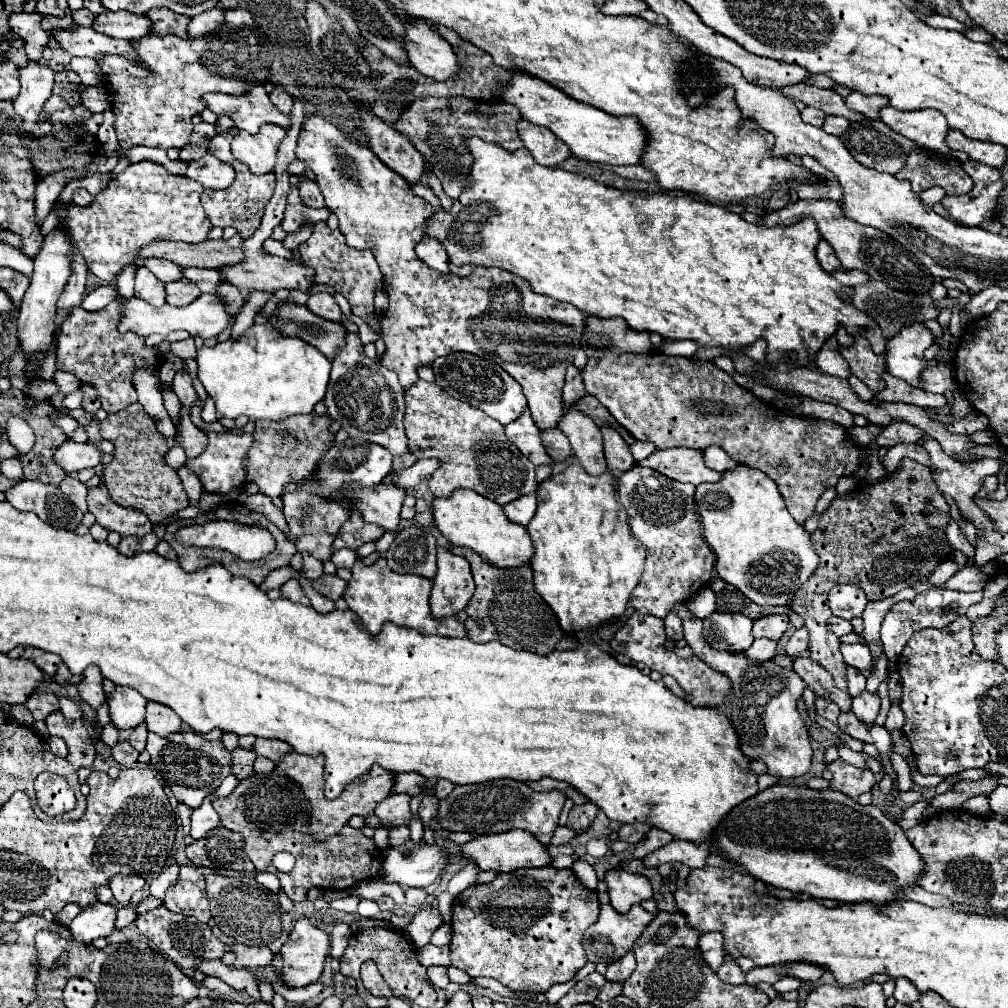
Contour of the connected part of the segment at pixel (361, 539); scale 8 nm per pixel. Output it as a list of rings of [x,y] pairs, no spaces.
[[[351,506],[351,516],[339,530],[339,536],[333,542],[333,550],[341,550],[341,548],[357,550],[359,546],[363,546],[371,540],[379,540],[383,536],[383,532],[385,530],[381,526],[365,522],[357,506]]]

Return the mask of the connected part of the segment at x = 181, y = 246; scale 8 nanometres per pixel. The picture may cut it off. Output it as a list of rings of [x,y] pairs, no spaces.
[[[233,236],[231,240],[205,240],[199,244],[187,244],[187,242],[169,242],[159,240],[153,244],[147,244],[141,248],[141,256],[149,258],[165,258],[171,260],[183,268],[197,266],[197,268],[219,268],[225,264],[235,264],[243,260],[243,254],[239,252],[241,240],[239,236]]]

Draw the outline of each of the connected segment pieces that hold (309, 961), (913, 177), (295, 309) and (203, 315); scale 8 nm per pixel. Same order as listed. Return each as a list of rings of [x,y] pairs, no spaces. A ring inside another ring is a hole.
[[[299,916],[289,934],[289,940],[281,948],[283,980],[293,988],[315,982],[323,972],[329,948],[329,934],[317,928],[311,918]]]
[[[931,150],[911,152],[905,166],[895,176],[909,180],[915,194],[921,194],[931,186],[943,186],[947,194],[965,194],[973,188],[973,180],[955,156]]]
[[[285,300],[275,308],[277,316],[277,328],[285,336],[297,336],[305,340],[307,344],[321,350],[327,358],[335,358],[339,354],[339,348],[345,344],[347,330],[343,322],[331,322],[315,316],[307,306]]]
[[[201,294],[197,300],[193,300],[191,304],[177,308],[171,304],[165,304],[161,308],[155,308],[139,298],[131,298],[123,304],[123,318],[119,324],[119,332],[135,332],[141,336],[149,336],[149,334],[163,334],[167,336],[173,330],[187,330],[191,336],[201,336],[201,338],[217,338],[227,324],[233,320],[231,314],[227,314],[227,310],[223,308],[223,300],[219,300],[215,294]]]

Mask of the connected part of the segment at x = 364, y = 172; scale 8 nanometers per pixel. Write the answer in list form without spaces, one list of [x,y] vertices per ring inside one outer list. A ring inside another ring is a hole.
[[[311,116],[305,120],[297,142],[297,158],[309,164],[315,174],[315,182],[321,188],[325,204],[339,218],[339,230],[345,234],[347,244],[357,250],[371,250],[377,258],[377,264],[383,274],[383,288],[389,296],[389,308],[381,316],[383,338],[387,344],[385,354],[381,356],[381,364],[393,370],[399,376],[401,386],[407,390],[411,384],[419,380],[417,370],[421,366],[431,366],[437,356],[447,356],[451,352],[469,352],[475,356],[483,356],[493,364],[499,364],[507,370],[521,386],[527,396],[527,406],[535,424],[545,428],[555,428],[561,414],[561,388],[565,380],[567,366],[573,364],[573,356],[581,350],[581,336],[587,322],[587,312],[579,312],[579,308],[547,298],[543,294],[533,292],[527,280],[501,270],[501,268],[475,268],[471,276],[455,276],[441,274],[427,268],[415,254],[415,246],[423,238],[423,222],[433,212],[431,204],[411,192],[411,186],[397,174],[391,172],[373,152],[371,148],[357,142],[351,134],[341,132],[333,124],[321,120],[319,116]],[[535,320],[559,322],[559,324],[535,324]]]

